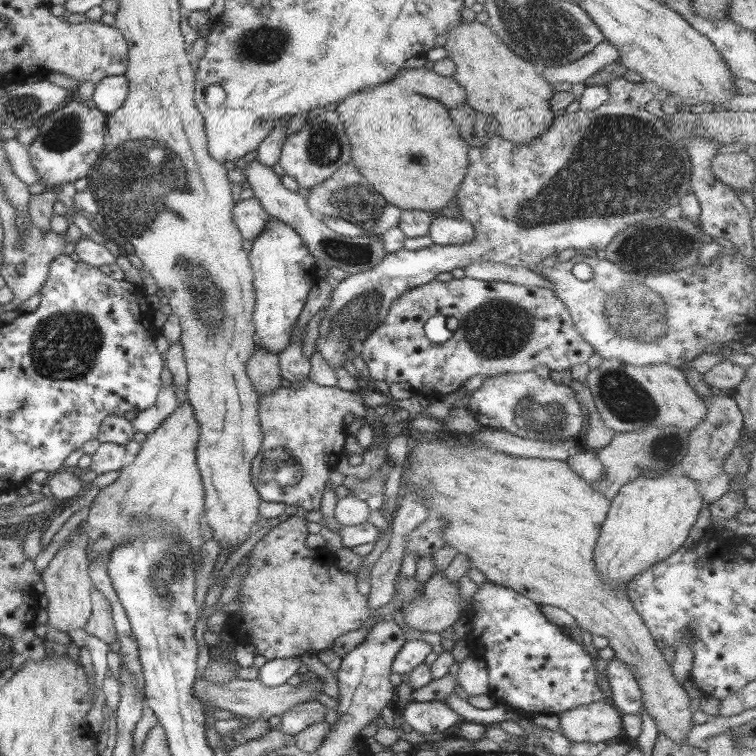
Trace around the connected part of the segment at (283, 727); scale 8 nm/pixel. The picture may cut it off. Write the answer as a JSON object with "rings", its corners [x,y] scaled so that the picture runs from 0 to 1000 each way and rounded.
{"rings":[[[410,925],[373,943],[368,963],[376,972],[390,975],[394,968],[407,963],[413,956],[429,954],[430,946],[431,934],[418,925]]]}

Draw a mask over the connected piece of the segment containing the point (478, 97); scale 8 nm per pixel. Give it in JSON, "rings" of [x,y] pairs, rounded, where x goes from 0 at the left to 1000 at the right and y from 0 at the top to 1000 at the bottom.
{"rings":[[[611,28],[606,37],[591,40],[591,56],[586,63],[593,69],[591,75],[603,85],[603,93],[597,102],[615,119],[615,136],[631,148],[651,153],[660,167],[659,180],[680,189],[698,189],[720,176],[725,168],[730,168],[730,161],[738,152],[733,151],[726,138],[733,128],[733,115],[717,103],[706,83],[688,77],[660,53],[647,32]]]}

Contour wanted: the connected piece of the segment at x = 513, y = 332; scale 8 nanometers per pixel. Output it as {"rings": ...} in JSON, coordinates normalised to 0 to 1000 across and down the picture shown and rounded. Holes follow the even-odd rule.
{"rings":[[[619,366],[598,369],[591,373],[577,372],[573,369],[573,372],[566,376],[550,378],[550,381],[540,384],[540,386],[534,386],[532,392],[526,392],[526,394],[519,399],[519,405],[516,405],[513,418],[511,418],[508,426],[505,426],[505,429],[503,429],[503,431],[500,431],[484,450],[481,450],[479,458],[474,460],[472,464],[484,480],[489,497],[495,504],[505,503],[505,505],[512,505],[515,509],[521,505],[540,505],[549,521],[563,521],[573,525],[586,525],[595,519],[606,516],[611,512],[611,508],[616,505],[619,500],[624,500],[624,497],[636,496],[639,500],[648,500],[672,492],[680,492],[680,495],[685,492],[704,492],[708,489],[709,484],[722,484],[726,489],[743,492],[743,489],[755,489],[757,484],[762,484],[762,481],[775,480],[778,474],[786,468],[784,458],[780,458],[780,455],[772,450],[770,442],[765,439],[765,434],[762,434],[762,429],[759,429],[759,423],[757,423],[755,413],[751,410],[751,405],[733,389],[733,385],[729,381],[684,377],[675,373],[644,373]],[[579,414],[591,418],[599,426],[601,435],[598,447],[595,447],[593,452],[586,452],[585,455],[577,455],[575,452],[566,450],[561,439],[563,425],[570,418]]]}

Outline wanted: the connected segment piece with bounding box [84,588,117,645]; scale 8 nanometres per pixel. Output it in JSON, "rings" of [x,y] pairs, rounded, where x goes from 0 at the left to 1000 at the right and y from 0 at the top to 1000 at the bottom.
{"rings":[[[123,778],[120,786],[120,799],[122,810],[111,832],[116,839],[132,844],[135,849],[148,852],[155,845],[149,831],[148,802],[142,796],[138,786],[134,786],[127,778]]]}

